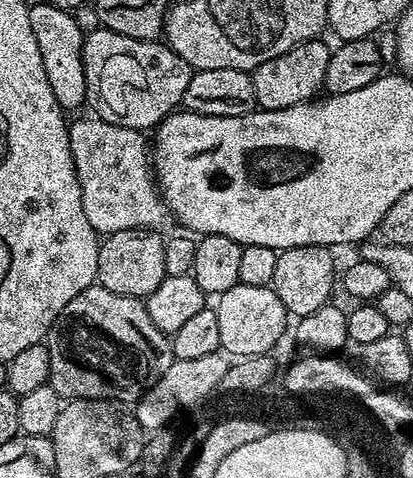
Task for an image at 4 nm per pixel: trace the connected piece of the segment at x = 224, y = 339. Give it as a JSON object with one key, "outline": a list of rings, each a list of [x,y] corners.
{"outline":[[[243,282],[236,283],[219,296],[215,310],[219,317],[221,351],[233,357],[268,355],[285,331],[287,312],[283,301],[279,301],[279,297],[273,292],[272,286],[260,287]]]}

